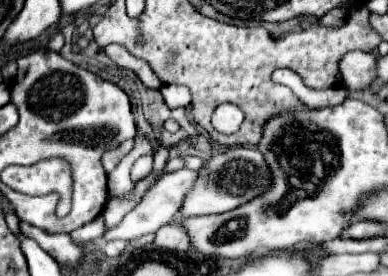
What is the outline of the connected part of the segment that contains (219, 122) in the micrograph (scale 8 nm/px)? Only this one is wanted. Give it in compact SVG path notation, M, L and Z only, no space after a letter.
M231 103L221 104L212 115L212 125L221 133L233 133L233 116L238 116L236 122L243 122L244 120L244 114L238 106Z

